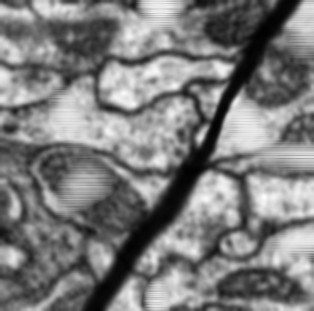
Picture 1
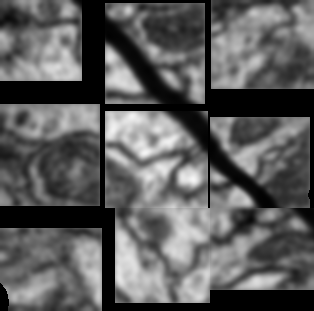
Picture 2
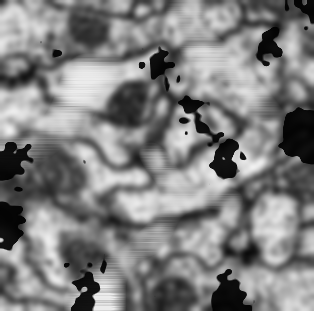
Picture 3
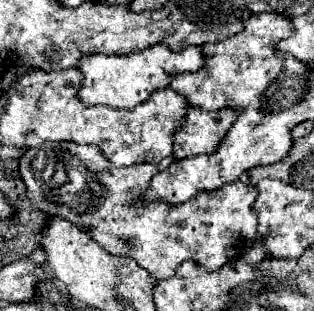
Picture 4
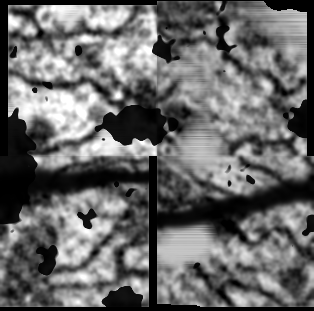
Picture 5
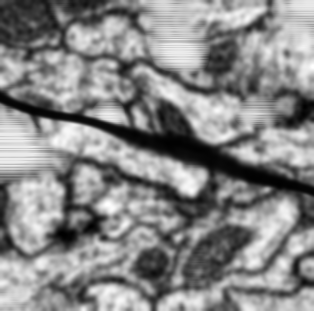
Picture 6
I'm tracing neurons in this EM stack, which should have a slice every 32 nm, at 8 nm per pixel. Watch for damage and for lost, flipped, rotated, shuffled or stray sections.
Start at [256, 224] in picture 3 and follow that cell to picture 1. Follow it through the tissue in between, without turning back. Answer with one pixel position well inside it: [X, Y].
[279, 199]

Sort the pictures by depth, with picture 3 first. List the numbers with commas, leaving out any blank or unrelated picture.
3, 6, 5, 4, 2, 1

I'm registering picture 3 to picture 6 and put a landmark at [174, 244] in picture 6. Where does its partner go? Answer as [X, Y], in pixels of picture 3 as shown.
[149, 274]

